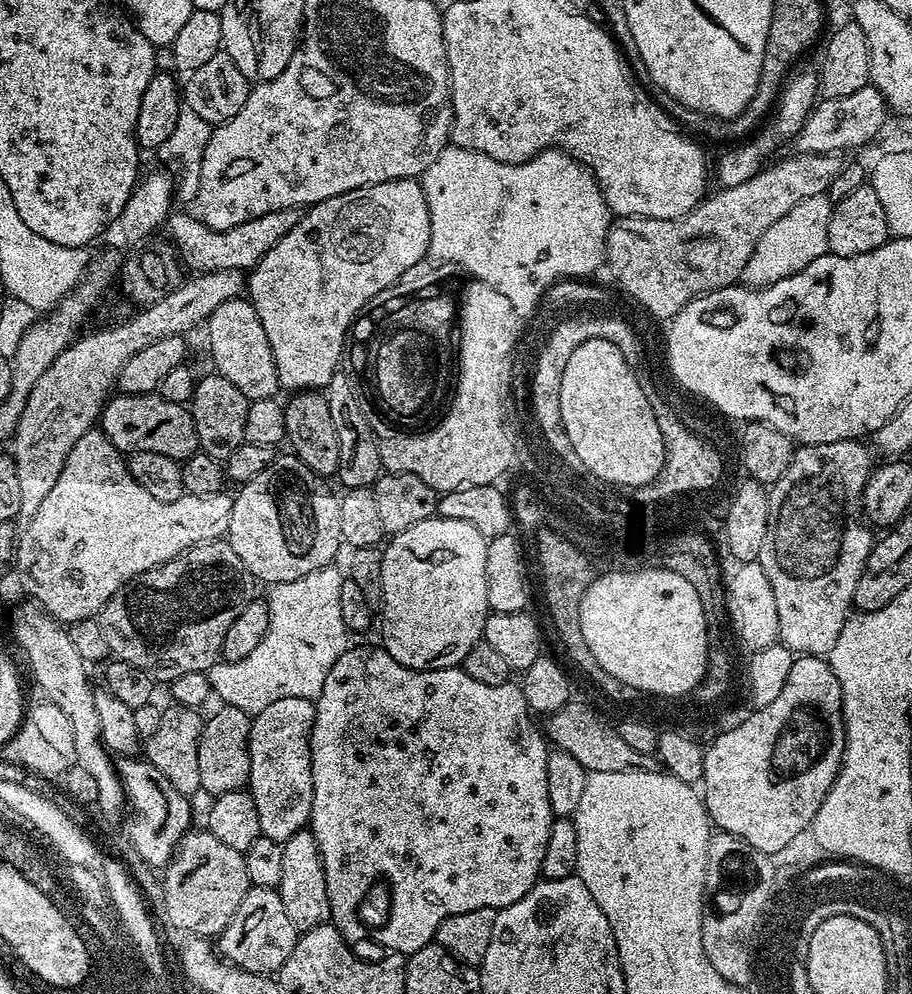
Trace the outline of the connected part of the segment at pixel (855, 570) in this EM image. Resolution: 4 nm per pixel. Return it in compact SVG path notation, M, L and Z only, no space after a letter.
M859 439L799 445L782 478L776 480L774 494L768 497L768 525L758 563L766 570L766 578L770 578L770 590L774 590L774 602L778 605L779 643L785 644L793 654L827 657L853 611L854 590L874 543L874 535L856 513L856 504L858 508L864 484L874 467L870 448L869 452Z

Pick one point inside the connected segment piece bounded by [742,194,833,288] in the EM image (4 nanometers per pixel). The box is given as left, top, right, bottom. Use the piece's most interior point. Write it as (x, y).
(801, 235)

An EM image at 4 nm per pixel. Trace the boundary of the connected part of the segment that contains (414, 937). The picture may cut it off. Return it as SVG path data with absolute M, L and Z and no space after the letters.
M355 646L349 647L338 658L338 662L334 662L334 666L330 666L330 674L326 674L326 682L322 682L322 690L315 701L316 713L314 714L314 726L312 727L312 733L308 741L310 742L310 762L312 763L312 819L310 821L310 831L314 834L314 842L318 842L318 850L320 851L320 857L322 858L322 866L324 867L324 873L326 874L326 894L330 894L330 914L332 915L331 923L336 925L340 935L345 940L352 942L354 938L360 932L360 910L369 903L370 896L358 896L358 892L354 890L348 890L344 884L346 880L346 868L348 866L346 862L352 858L358 858L360 854L368 854L372 852L376 846L396 846L396 850L402 850L404 852L390 852L390 854L404 854L408 856L408 860L412 858L412 862L416 862L416 868L418 868L418 912L404 912L404 914L386 914L383 917L384 924L380 924L376 928L376 940L392 954L411 954L422 950L422 946L433 943L436 938L436 931L438 926L446 918L450 918L454 914L466 914L466 910L482 910L483 908L502 909L506 906L510 906L514 902L518 902L518 898L522 898L529 890L531 890L536 881L541 879L540 867L542 866L542 858L546 858L546 838L550 838L550 826L553 822L552 807L550 806L550 790L546 790L546 762L548 761L548 753L550 751L549 741L546 739L545 733L536 729L536 724L533 713L530 711L526 698L524 697L523 687L519 683L509 682L502 686L486 686L486 682L477 682L476 679L470 678L470 674L466 674L463 667L457 666L455 668L435 668L429 672L419 672L413 668L407 668L402 666L394 659L393 656L383 648L383 646L376 646L376 648L355 648Z

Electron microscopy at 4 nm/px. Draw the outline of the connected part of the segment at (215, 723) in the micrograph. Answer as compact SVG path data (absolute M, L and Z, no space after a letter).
M225 704L204 720L198 744L199 784L203 793L208 792L215 798L247 785L250 774L248 739L251 729L249 713Z

